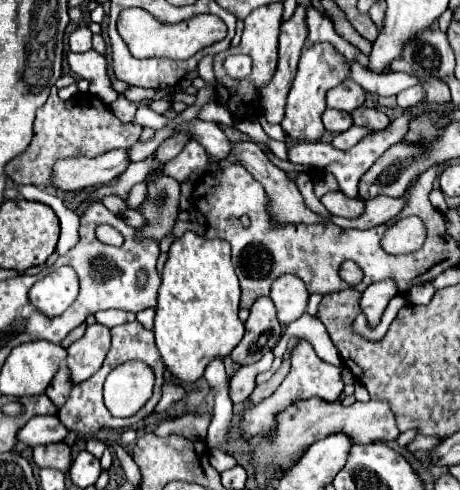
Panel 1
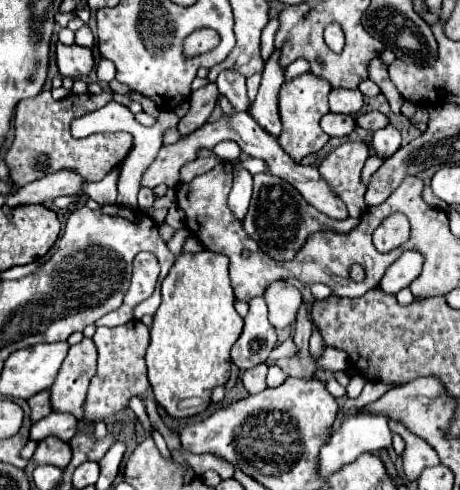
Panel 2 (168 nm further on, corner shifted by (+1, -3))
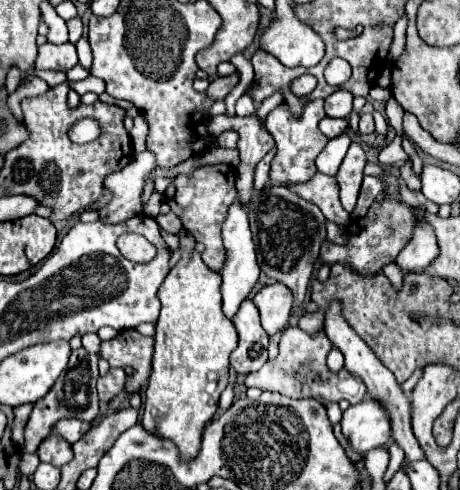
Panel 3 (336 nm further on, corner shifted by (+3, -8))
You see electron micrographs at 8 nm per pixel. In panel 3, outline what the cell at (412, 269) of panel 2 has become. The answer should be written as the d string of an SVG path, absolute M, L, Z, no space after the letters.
M424 222L424 224L416 226L412 240L398 254L396 266L402 272L422 272L436 256L438 256L436 236L434 236L432 228Z

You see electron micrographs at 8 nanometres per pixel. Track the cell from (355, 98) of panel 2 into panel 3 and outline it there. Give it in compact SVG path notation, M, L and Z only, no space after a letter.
M336 90L326 100L326 114L330 118L348 118L352 112L352 94L346 90Z

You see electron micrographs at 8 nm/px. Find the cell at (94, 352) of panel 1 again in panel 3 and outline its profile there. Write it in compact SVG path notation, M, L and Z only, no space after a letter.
M84 348L72 350L68 368L58 376L56 384L50 388L50 392L34 404L34 410L30 414L30 420L26 424L26 442L24 452L36 454L40 442L52 432L54 422L60 418L78 418L88 424L94 422L98 416L98 392L96 392L96 380L98 380L98 356L86 352Z

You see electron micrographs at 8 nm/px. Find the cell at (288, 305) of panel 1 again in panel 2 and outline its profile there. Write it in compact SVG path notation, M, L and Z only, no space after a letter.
M274 281L266 287L264 299L268 303L268 321L276 329L284 329L296 321L296 311L302 305L302 295L294 285L286 281Z

